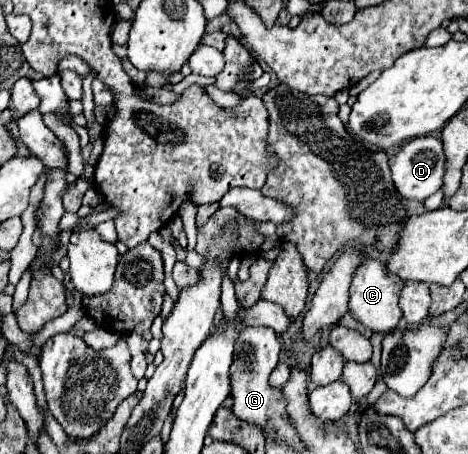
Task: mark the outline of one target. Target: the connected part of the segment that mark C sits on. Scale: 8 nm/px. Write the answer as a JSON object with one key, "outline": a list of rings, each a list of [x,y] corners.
{"outline":[[[366,260],[354,272],[352,286],[350,286],[348,308],[350,308],[352,316],[358,322],[362,322],[366,328],[370,328],[372,332],[380,332],[380,334],[392,332],[402,320],[402,310],[398,306],[398,298],[400,298],[402,288],[404,288],[404,280],[400,280],[396,274],[388,272],[388,268],[382,262]]]}

